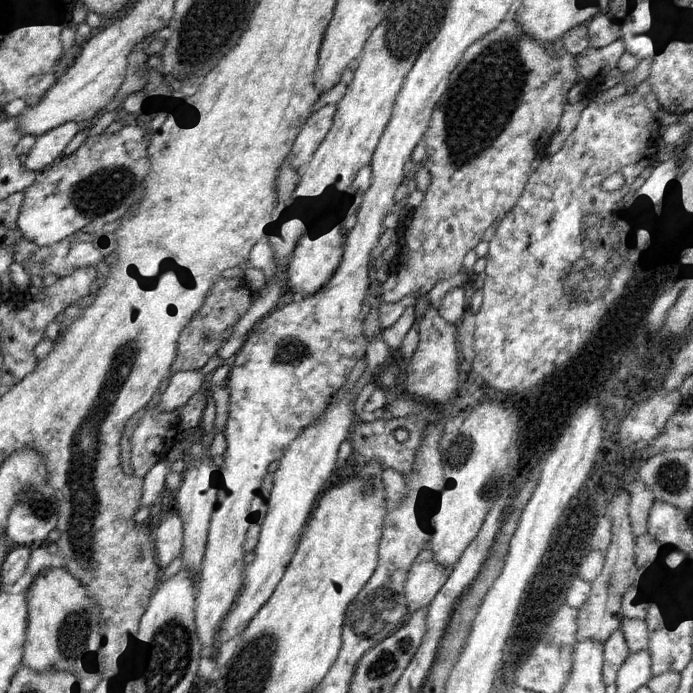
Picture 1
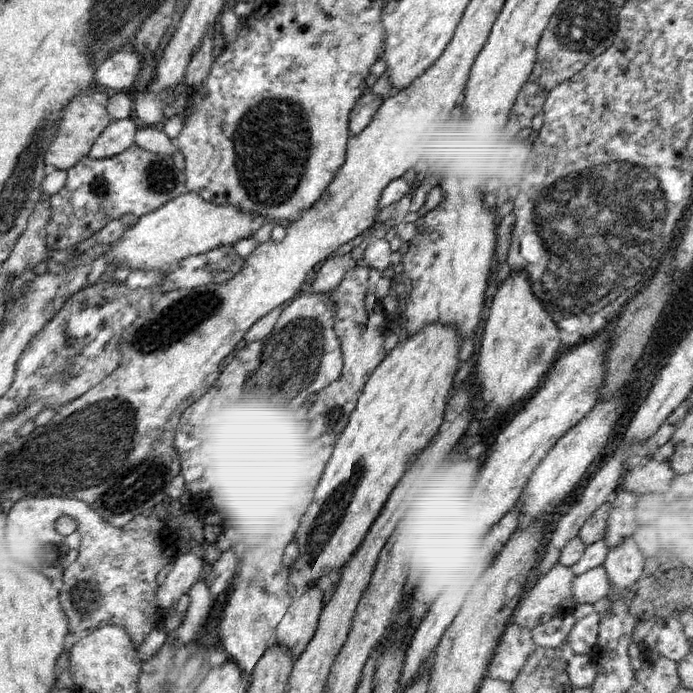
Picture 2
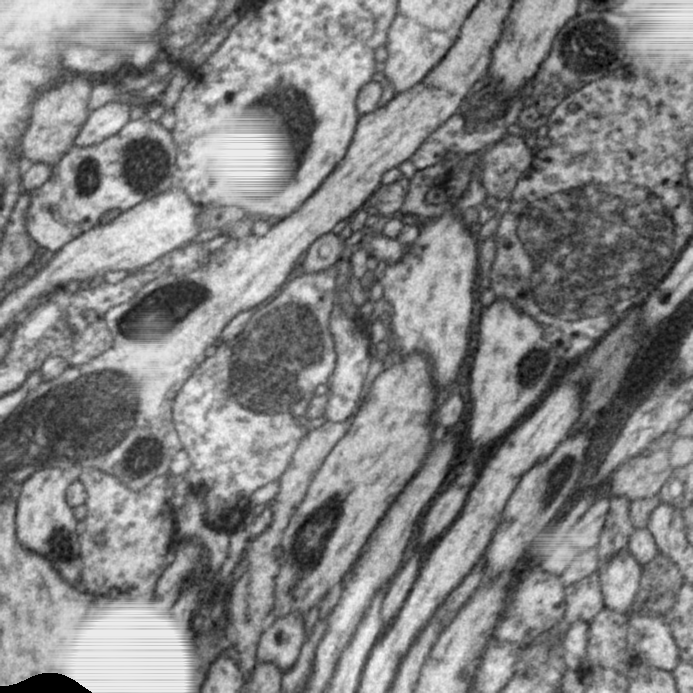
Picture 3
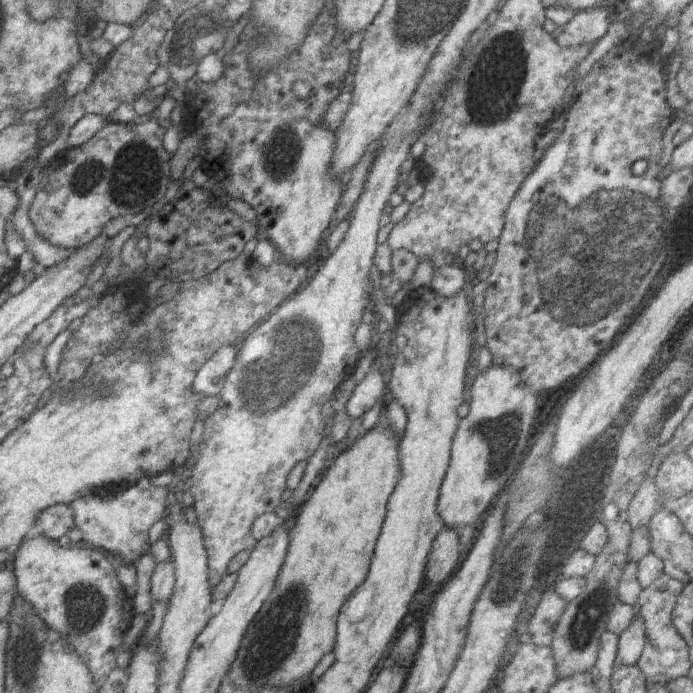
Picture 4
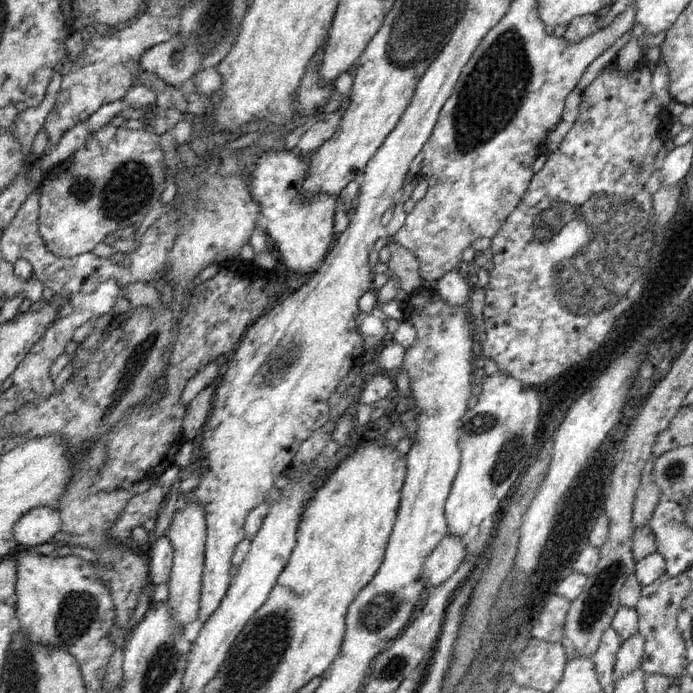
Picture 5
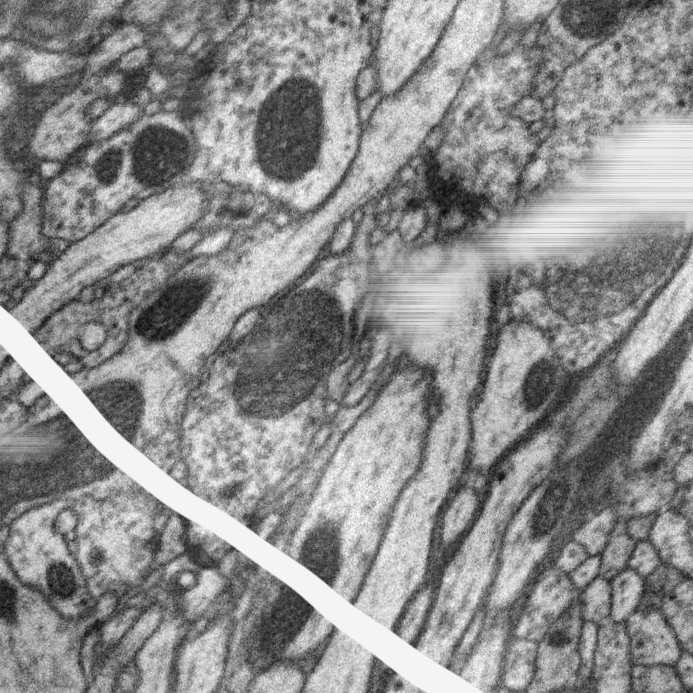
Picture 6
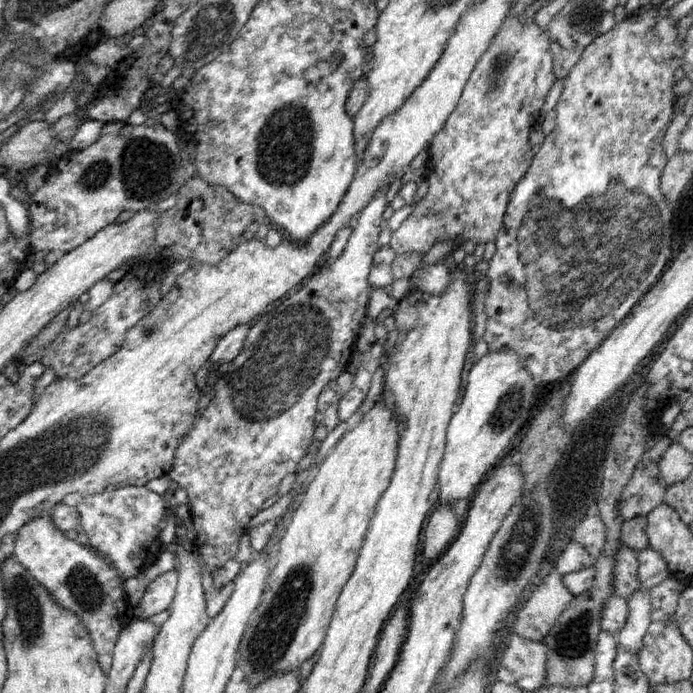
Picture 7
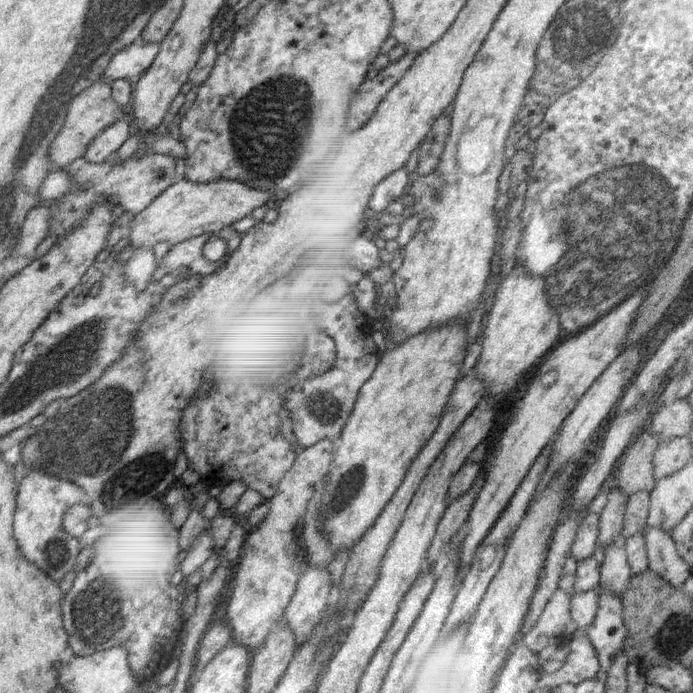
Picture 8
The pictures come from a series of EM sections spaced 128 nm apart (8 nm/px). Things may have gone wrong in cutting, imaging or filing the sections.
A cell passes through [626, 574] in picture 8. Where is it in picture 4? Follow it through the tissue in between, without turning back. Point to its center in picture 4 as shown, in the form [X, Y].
[631, 644]

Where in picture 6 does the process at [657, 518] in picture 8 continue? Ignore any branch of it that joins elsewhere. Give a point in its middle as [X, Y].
[689, 499]

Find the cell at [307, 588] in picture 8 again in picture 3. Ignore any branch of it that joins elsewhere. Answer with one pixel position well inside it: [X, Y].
[282, 645]

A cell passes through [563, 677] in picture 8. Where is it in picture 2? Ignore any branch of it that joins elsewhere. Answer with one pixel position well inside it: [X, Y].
[584, 636]

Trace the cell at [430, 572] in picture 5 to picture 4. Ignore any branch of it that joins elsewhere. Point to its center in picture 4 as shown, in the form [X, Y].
[444, 560]

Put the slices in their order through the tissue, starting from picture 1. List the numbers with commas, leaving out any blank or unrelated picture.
1, 5, 4, 7, 6, 3, 2, 8

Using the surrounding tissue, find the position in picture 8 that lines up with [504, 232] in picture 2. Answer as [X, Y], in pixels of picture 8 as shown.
[506, 249]

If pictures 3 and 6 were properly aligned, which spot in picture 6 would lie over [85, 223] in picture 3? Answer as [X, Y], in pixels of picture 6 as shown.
[104, 212]

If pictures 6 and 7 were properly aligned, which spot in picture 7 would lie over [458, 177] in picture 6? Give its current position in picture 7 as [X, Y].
[453, 190]

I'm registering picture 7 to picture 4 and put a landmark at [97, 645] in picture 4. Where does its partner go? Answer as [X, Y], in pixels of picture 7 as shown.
[103, 638]

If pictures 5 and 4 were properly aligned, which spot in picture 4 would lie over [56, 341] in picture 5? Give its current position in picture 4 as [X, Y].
[52, 324]

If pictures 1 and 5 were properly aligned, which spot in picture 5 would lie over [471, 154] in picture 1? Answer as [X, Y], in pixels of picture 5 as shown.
[472, 160]

